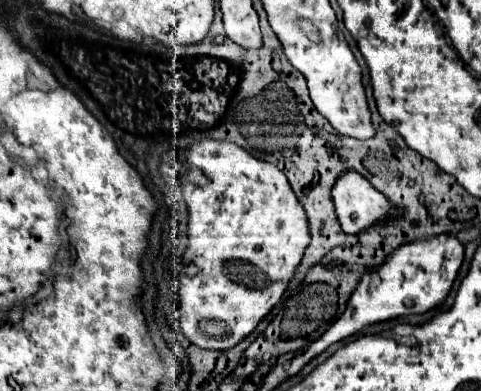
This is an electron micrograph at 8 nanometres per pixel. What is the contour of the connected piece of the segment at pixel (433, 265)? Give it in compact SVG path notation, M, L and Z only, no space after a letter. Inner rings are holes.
M432 236L428 240L412 240L412 244L402 244L396 248L396 252L392 252L392 256L388 256L388 260L384 260L384 264L376 266L380 284L374 290L370 290L370 272L364 272L346 304L344 314L324 334L324 348L374 322L384 322L408 314L424 314L430 308L440 306L450 292L462 260L464 246L454 236Z

